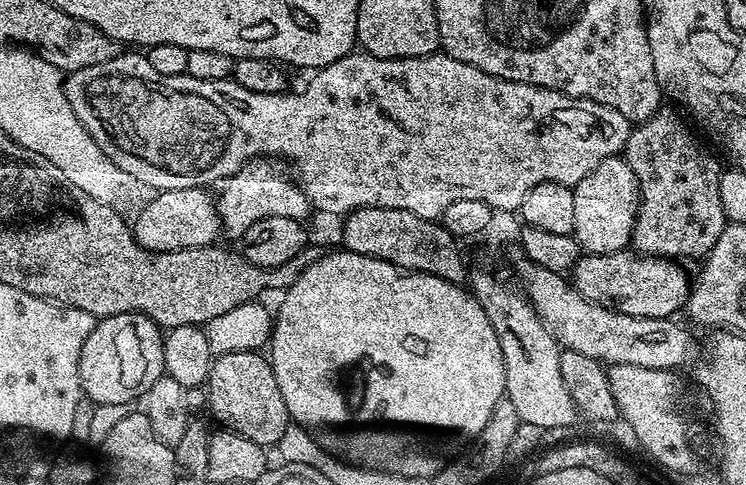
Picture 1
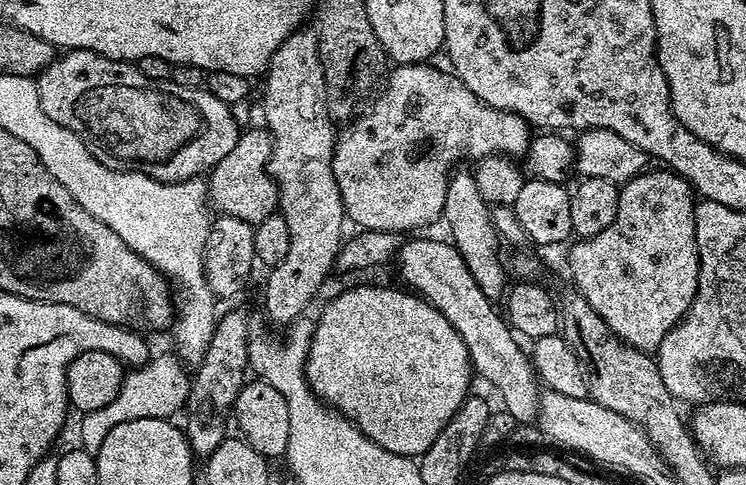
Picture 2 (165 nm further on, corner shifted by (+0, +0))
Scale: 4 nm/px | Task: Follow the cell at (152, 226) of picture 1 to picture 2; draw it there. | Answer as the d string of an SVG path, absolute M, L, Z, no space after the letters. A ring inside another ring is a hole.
M247 128L241 131L234 149L215 164L208 174L208 198L211 207L221 215L236 217L253 226L273 215L279 207L277 184L268 172L272 139L267 129Z

